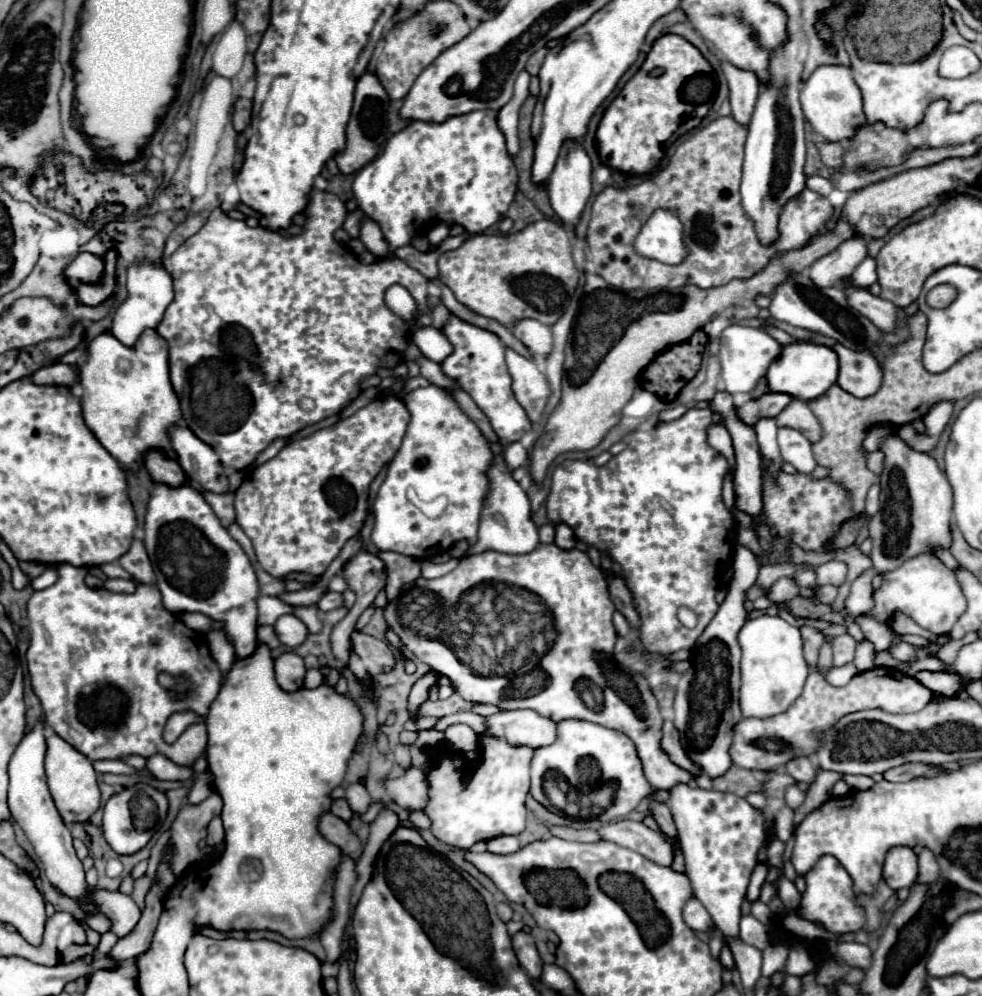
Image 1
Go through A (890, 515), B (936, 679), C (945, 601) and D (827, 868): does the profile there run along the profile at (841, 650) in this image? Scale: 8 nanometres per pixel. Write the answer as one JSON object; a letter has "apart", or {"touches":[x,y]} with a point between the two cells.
{"A":"apart","B":"apart","C":"apart","D":"apart"}

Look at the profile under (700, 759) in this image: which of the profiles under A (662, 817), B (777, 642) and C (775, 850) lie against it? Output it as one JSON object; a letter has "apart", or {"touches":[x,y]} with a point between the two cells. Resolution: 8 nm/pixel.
{"A":"apart","B":{"touches":[739,669]},"C":"apart"}

